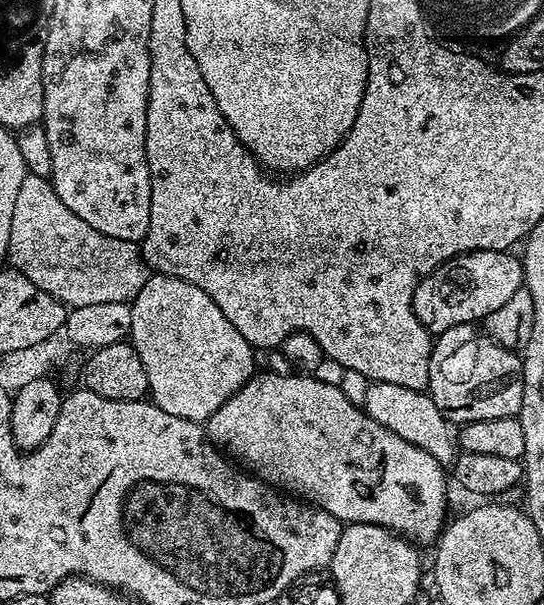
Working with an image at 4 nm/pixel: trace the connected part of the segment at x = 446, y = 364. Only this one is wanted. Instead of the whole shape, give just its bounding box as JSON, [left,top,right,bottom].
[427,324,523,425]

